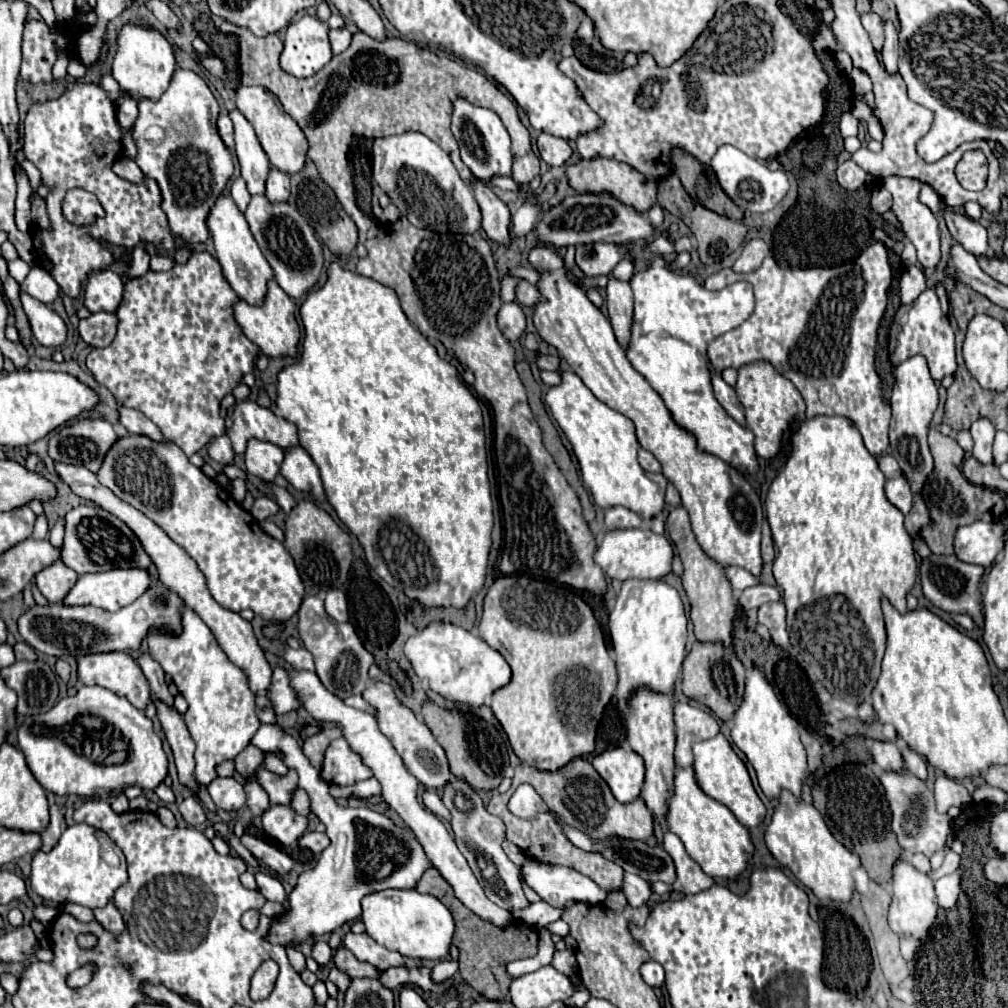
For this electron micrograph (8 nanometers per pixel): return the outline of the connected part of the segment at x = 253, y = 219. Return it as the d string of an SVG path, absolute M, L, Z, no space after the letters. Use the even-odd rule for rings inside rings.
M253 196L245 210L245 220L249 222L251 234L255 236L265 260L271 264L277 284L291 298L301 298L303 294L307 294L319 282L325 260L321 242L317 240L313 228L297 212L297 208L289 204L267 202L265 196ZM293 222L301 222L301 228L295 226Z

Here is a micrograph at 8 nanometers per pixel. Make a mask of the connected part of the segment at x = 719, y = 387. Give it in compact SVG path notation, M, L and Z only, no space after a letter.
M713 374L713 376L711 376L711 384L713 384L715 398L717 398L717 400L719 400L719 404L725 408L725 412L727 412L731 418L735 418L739 424L743 424L743 426L745 426L743 406L739 404L735 390L733 390L729 384L725 384L725 380L723 380L721 376L717 376L717 374Z

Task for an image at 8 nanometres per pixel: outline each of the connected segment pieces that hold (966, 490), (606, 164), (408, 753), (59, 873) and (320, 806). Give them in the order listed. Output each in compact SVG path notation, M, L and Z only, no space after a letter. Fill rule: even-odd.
M931 430L929 432L929 448L935 458L935 470L931 472L931 476L927 478L927 482L923 486L923 498L931 510L933 522L931 522L931 526L927 526L927 530L923 530L921 536L933 554L951 556L957 528L973 524L975 520L999 522L1001 516L1007 512L1007 504L1005 504L1005 498L1001 496L1001 492L989 490L985 486L975 486L963 476L961 464L963 464L965 452L957 444L955 438L943 436L941 432ZM991 514L993 514L993 518L991 518Z
M595 158L591 162L579 160L573 166L567 166L567 178L575 192L579 194L611 194L615 200L623 202L625 206L633 206L639 214L645 214L657 202L657 184L647 184L643 174L623 162Z
M375 682L373 686L369 686L363 692L363 698L375 708L375 720L377 720L377 726L379 726L381 734L391 742L391 746L397 750L397 754L407 764L407 770L425 788L429 788L429 790L441 790L445 784L449 784L453 780L453 774L451 774L449 764L447 764L445 750L439 746L439 742L435 740L435 736L431 734L431 730L409 708L401 706L395 700L395 694L393 694L393 690L391 690L389 684Z
M73 824L69 826L57 844L49 850L37 850L33 854L31 862L31 888L43 898L53 904L65 904L75 902L87 908L105 906L109 898L113 898L113 892L127 880L125 870L125 856L123 852L115 852L119 856L119 864L111 866L101 852L101 842L97 836L97 830L89 824Z
M261 724L261 728L257 730L257 734L253 736L251 740L253 746L257 746L259 750L271 750L271 752L283 752L285 758L285 766L289 768L295 768L297 774L299 774L299 786L309 794L311 798L311 810L313 814L325 824L325 832L331 840L329 848L323 850L317 866L309 872L303 872L297 880L297 886L293 888L293 892L289 894L287 902L289 902L289 910L281 916L281 918L275 918L273 920L273 930L269 934L269 942L279 942L283 946L297 946L297 942L305 940L307 934L315 934L315 936L321 936L321 934L327 934L327 932L333 932L337 930L339 926L343 926L345 922L353 922L359 918L361 914L361 898L371 894L371 892L379 892L379 890L385 890L385 888L401 888L401 890L409 890L409 888L415 888L417 882L421 880L421 876L429 870L429 868L435 868L431 864L431 860L427 858L421 842L417 840L417 836L413 834L411 828L407 826L401 826L397 824L393 818L389 818L385 812L379 812L379 810L371 810L371 808L351 808L351 806L345 806L341 808L331 796L329 796L329 784L323 782L323 778L319 778L319 770L315 770L309 760L303 756L301 752L301 746L297 744L295 738L291 738L289 734L285 734L283 728L279 726L267 726L267 724Z

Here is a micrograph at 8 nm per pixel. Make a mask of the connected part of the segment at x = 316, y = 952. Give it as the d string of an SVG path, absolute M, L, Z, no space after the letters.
M319 940L319 942L313 944L313 954L311 956L315 958L317 964L327 964L331 960L331 954L333 954L333 950L329 948L329 944L325 940Z

